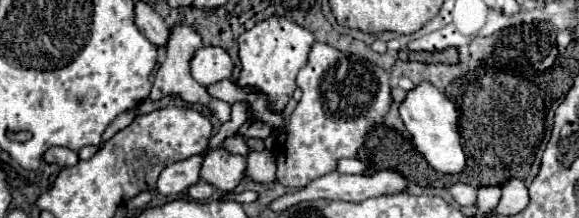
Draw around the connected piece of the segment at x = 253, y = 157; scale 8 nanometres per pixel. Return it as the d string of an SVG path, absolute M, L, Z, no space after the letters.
M270 150L250 152L246 160L248 160L248 168L246 168L248 178L262 182L262 184L274 182L274 178L276 178L276 158Z

